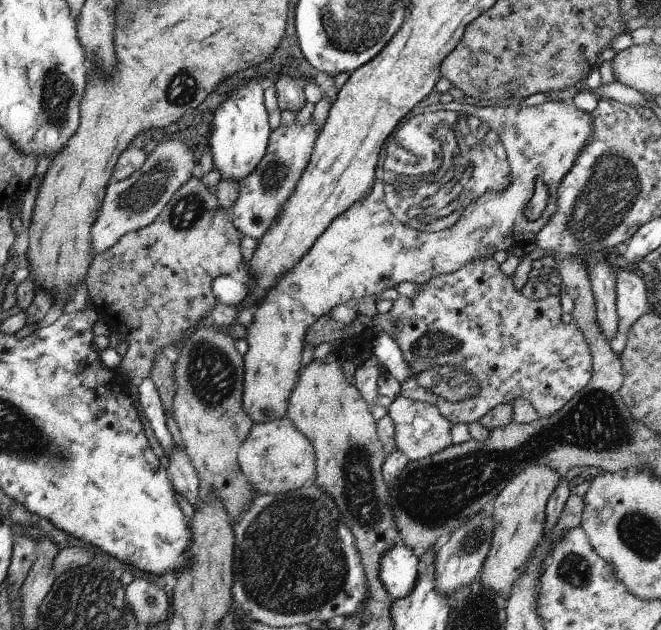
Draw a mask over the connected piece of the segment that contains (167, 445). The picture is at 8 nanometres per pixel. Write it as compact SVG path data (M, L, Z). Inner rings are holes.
M146 378L146 380L139 383L138 398L145 417L150 422L154 435L164 450L164 458L167 460L176 445L166 426L162 401L151 378Z

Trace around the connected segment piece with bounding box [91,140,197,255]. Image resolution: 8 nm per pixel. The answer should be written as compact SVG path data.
M164 140L147 155L146 162L132 176L111 184L100 208L100 216L91 230L92 250L96 255L112 248L128 232L139 231L154 223L175 192L191 179L196 165L194 152L184 142Z

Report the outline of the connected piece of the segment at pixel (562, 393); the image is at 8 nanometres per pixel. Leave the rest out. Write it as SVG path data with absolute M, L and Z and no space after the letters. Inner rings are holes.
M478 258L456 272L432 278L430 282L420 285L416 298L400 295L392 303L389 312L396 324L396 344L402 350L407 368L410 368L410 378L401 384L399 395L437 406L440 414L450 420L452 425L457 422L474 423L495 406L512 404L518 398L528 400L539 417L548 418L564 408L564 404L574 398L590 382L592 376L592 356L580 328L573 322L565 324L561 319L561 290L553 290L542 300L528 300L521 290L514 288L512 278L502 272L500 264L493 258ZM444 364L452 364L463 378L465 374L472 376L480 386L478 394L468 400L451 402L422 388L416 382L418 374L426 368Z

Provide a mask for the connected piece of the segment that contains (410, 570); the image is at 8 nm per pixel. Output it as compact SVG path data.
M400 537L394 546L380 558L380 582L392 600L406 598L420 575L418 552L408 548Z

